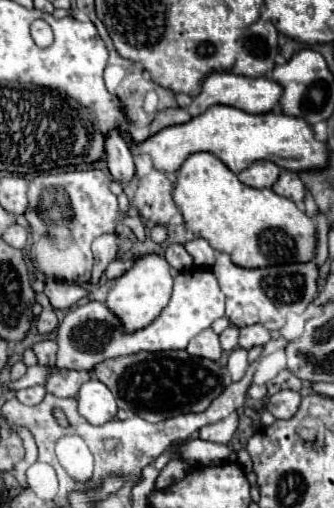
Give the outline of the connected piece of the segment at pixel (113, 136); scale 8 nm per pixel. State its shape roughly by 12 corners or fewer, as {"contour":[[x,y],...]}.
{"contour":[[117,130],[107,136],[105,152],[111,176],[131,182],[133,156]]}

